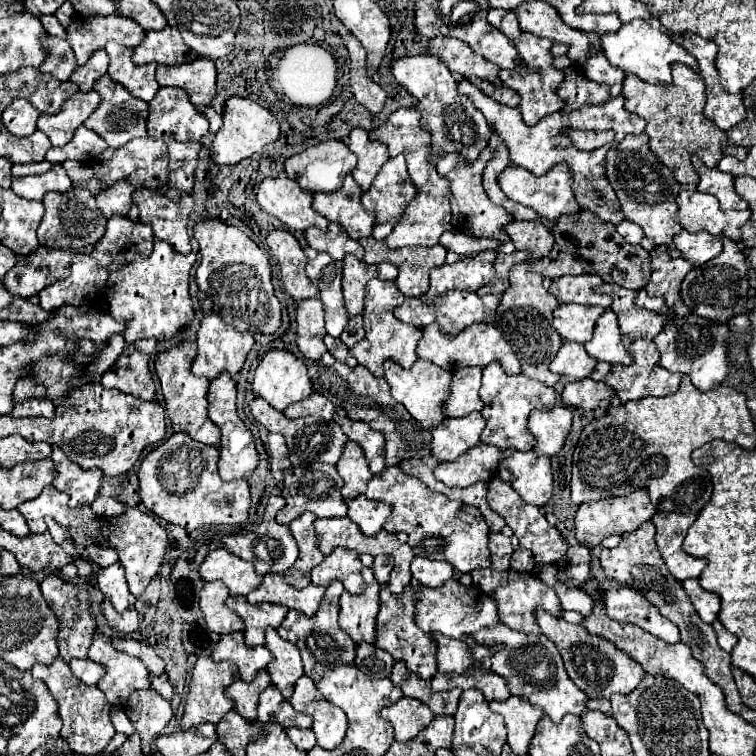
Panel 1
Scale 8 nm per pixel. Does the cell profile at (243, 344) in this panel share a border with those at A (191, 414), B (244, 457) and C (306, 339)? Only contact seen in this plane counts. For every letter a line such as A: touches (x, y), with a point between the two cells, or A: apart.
A: touches (192, 362)
B: touches (227, 374)
C: apart

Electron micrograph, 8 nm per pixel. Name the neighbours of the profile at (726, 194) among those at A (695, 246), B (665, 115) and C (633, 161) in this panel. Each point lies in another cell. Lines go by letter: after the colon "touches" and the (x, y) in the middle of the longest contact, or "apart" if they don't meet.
A: apart
B: touches (702, 163)
C: apart

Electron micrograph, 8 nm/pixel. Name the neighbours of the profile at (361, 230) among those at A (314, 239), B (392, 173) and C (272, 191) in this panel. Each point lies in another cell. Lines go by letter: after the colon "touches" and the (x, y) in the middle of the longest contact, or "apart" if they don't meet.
A: touches (344, 230)
B: touches (368, 211)
C: touches (317, 211)

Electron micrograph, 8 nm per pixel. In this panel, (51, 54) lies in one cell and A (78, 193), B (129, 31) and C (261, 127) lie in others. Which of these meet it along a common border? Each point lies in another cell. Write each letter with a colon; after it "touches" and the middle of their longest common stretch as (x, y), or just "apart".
A: apart
B: touches (72, 51)
C: apart

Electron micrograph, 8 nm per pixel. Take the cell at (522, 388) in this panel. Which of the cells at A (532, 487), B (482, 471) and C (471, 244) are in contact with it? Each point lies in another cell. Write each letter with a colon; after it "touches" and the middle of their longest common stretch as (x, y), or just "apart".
A: touches (523, 451)
B: touches (492, 445)
C: apart

